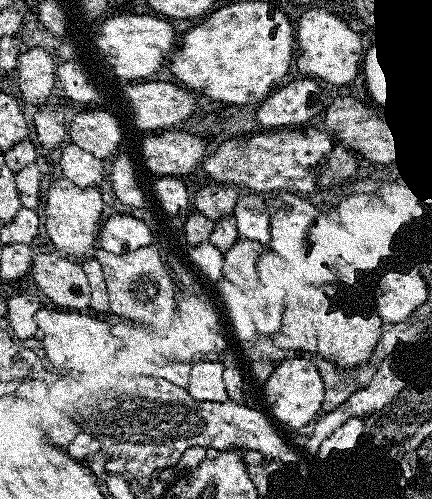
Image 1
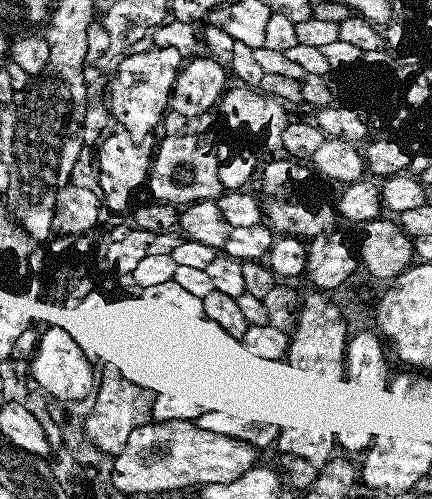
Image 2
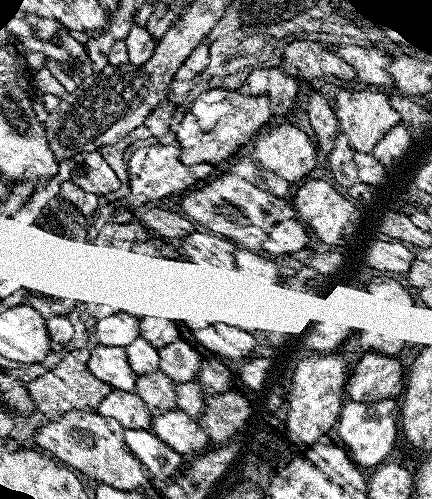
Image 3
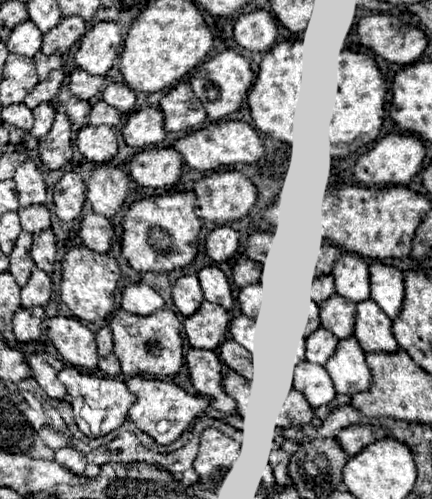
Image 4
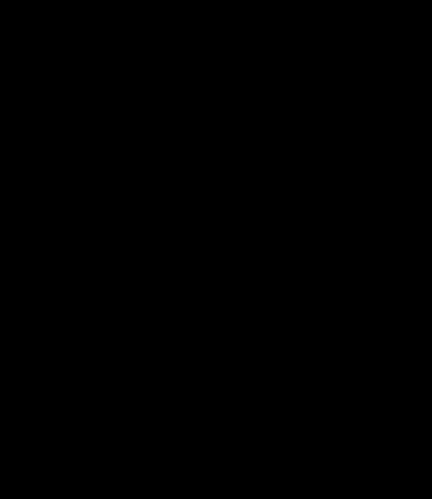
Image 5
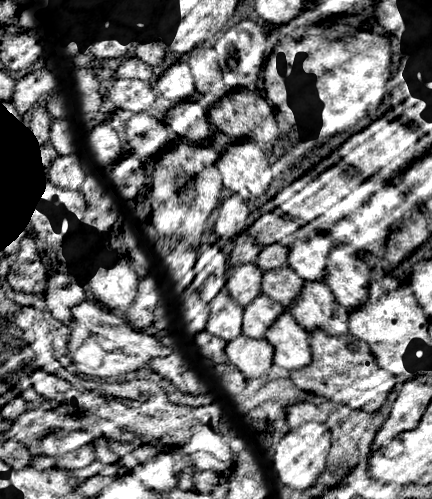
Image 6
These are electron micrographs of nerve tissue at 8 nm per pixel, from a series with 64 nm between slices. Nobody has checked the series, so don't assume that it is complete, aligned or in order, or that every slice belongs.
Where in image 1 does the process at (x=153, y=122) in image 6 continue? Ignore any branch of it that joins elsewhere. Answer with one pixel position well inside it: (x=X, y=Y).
(x=96, y=130)

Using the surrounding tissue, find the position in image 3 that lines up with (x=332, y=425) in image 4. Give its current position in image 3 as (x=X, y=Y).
(x=79, y=325)

